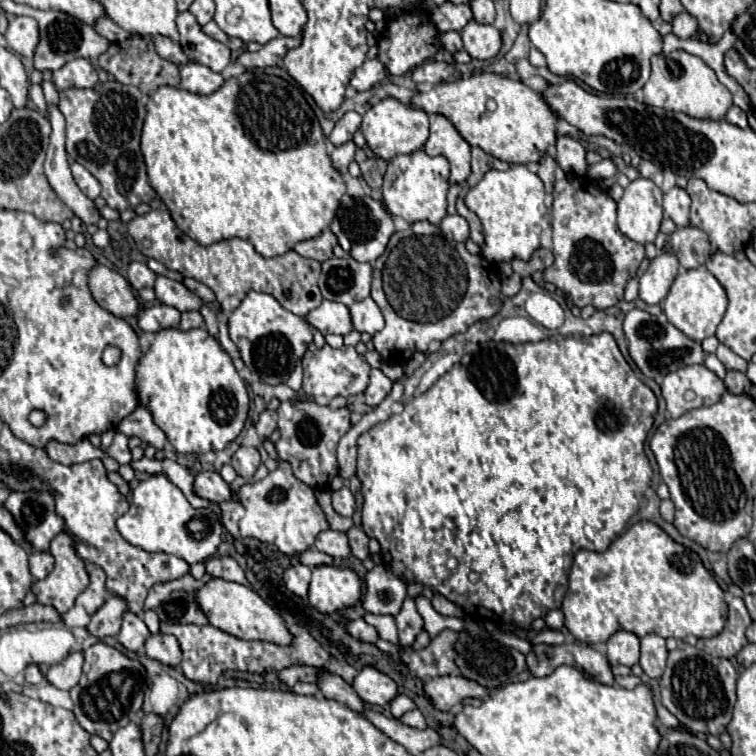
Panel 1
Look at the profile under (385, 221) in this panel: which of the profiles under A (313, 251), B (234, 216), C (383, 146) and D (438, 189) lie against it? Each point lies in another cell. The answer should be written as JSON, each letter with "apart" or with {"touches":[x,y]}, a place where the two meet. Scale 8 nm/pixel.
{"A":{"touches":[334,235]},"B":{"touches":[336,211]},"C":"apart","D":{"touches":[388,211]}}

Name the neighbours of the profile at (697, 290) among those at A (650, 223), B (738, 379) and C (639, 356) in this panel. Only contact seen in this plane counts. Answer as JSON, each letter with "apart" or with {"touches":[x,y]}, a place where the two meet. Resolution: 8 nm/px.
{"A":"apart","B":"apart","C":{"touches":[680,330]}}

